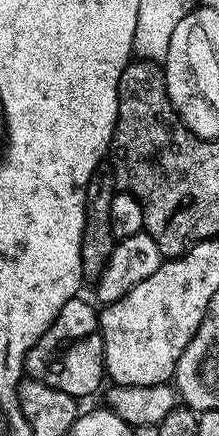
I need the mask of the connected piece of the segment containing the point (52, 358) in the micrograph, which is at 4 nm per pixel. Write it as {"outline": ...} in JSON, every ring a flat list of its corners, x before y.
{"outline":[[84,297,66,301,58,317,54,317,50,329,38,337,24,358,27,378,42,381,54,389,62,389,62,393,70,393,78,401,83,400,83,395,92,395,96,390,99,392,100,382,106,379,100,316,97,308,89,303]]}

